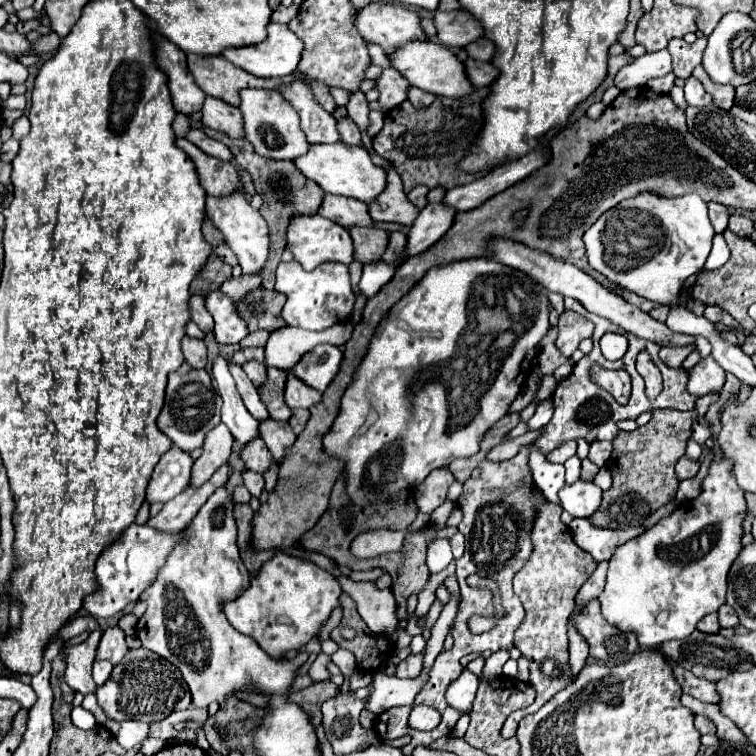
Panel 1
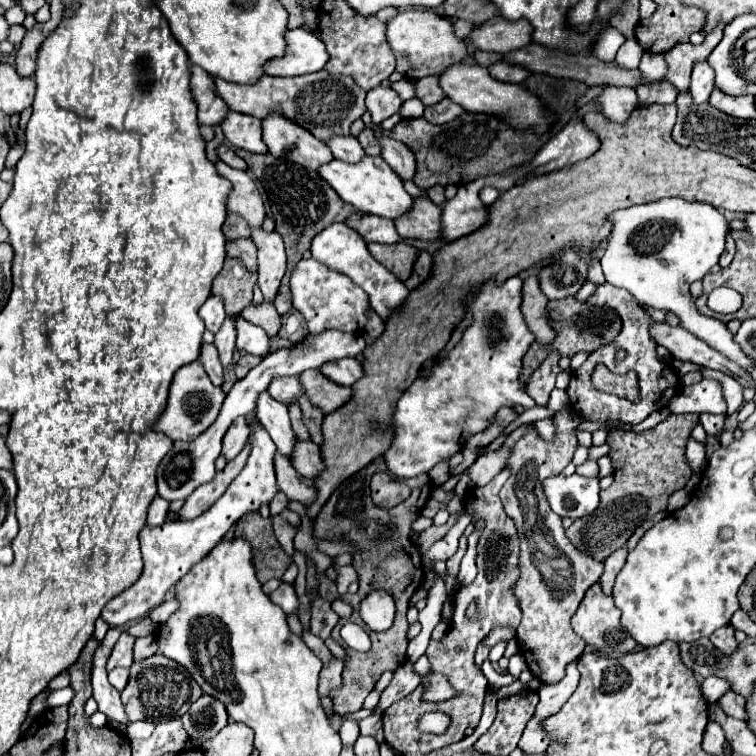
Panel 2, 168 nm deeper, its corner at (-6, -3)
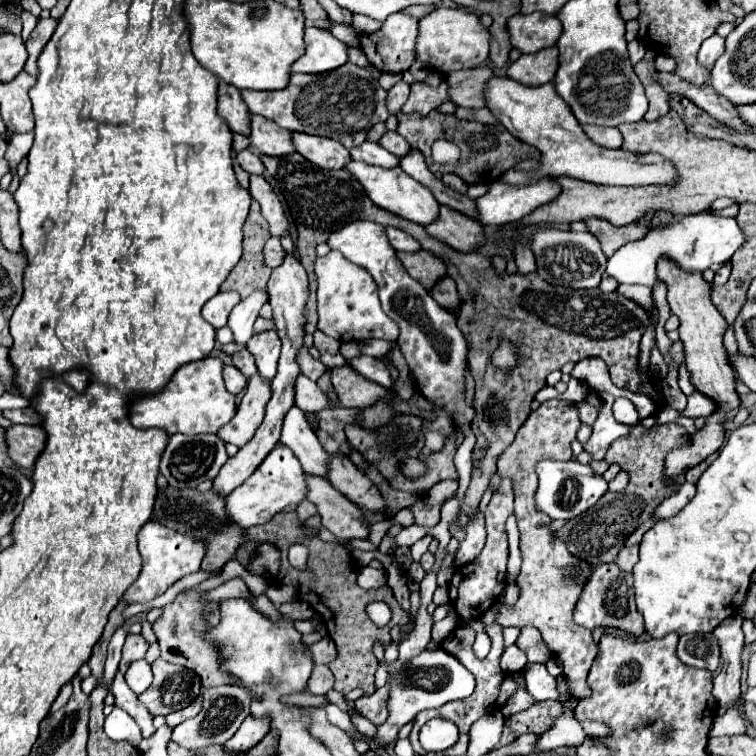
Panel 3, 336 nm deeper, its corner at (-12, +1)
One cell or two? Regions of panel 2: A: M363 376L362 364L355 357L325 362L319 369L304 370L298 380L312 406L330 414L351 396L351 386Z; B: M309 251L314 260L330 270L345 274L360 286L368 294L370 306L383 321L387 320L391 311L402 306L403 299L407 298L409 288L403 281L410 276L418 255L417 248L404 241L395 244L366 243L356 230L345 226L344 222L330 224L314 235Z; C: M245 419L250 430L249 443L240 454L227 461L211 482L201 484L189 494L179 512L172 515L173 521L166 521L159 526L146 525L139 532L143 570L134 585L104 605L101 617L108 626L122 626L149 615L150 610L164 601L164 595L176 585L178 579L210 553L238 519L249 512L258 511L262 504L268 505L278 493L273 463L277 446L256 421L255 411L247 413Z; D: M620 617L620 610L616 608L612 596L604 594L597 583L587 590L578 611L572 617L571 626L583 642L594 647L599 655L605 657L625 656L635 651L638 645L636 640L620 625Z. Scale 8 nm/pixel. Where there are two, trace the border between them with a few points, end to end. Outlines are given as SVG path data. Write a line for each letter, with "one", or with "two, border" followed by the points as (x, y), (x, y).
A: two, border (319, 368), (326, 377), (335, 383), (350, 387)
B: two, border (367, 243), (366, 247), (369, 253), (402, 281)
C: two, border (249, 444), (249, 453), (243, 467), (222, 495), (200, 515), (191, 519), (174, 520)
D: one

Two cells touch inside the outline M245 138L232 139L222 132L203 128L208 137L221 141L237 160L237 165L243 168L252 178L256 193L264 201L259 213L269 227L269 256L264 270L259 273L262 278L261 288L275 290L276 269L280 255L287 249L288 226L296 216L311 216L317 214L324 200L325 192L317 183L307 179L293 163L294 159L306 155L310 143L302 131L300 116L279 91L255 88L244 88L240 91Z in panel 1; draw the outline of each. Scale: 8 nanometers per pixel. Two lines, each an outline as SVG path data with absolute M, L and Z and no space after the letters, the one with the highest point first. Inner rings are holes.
M244 88L240 91L245 139L252 145L255 153L267 159L293 161L309 151L310 143L302 131L300 116L279 91Z
M203 128L208 137L215 141L221 141L227 147L237 160L237 165L243 168L252 178L253 185L256 187L256 193L262 197L264 201L259 213L262 214L264 220L269 227L269 256L264 265L264 270L259 273L262 278L261 288L266 290L275 290L276 269L279 265L280 255L287 249L287 232L288 226L296 216L311 216L317 214L321 207L321 200L324 200L325 192L321 190L317 183L307 179L295 163L290 160L274 160L267 159L255 153L252 145L245 138L232 139L229 135L222 132Z

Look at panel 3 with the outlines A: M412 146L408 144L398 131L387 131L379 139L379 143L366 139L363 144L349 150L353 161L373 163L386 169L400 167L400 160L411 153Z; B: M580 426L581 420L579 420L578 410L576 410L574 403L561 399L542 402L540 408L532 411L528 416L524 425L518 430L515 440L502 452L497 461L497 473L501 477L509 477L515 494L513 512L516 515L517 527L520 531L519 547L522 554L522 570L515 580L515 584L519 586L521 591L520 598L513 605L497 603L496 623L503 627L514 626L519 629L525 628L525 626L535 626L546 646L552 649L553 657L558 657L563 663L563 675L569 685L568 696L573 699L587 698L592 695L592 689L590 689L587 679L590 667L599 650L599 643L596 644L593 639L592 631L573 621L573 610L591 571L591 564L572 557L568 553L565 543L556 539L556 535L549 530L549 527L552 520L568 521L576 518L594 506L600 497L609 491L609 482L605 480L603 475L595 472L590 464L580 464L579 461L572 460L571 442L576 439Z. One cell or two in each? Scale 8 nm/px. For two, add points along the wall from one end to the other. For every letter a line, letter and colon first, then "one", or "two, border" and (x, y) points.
A: two, border (378, 143), (389, 151), (400, 158)
B: two, border (571, 459), (544, 458), (534, 468), (537, 481), (533, 495), (534, 508), (551, 520)

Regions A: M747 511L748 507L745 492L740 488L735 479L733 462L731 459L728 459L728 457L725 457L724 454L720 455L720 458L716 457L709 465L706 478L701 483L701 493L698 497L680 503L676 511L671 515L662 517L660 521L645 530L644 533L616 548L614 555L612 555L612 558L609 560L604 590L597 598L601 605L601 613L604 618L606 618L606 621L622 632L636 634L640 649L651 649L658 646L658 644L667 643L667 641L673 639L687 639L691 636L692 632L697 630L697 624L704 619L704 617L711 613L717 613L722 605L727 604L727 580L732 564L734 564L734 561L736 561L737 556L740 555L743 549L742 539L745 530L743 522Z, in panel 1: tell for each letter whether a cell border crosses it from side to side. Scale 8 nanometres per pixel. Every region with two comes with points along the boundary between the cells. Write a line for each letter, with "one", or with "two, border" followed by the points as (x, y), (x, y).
A: one

